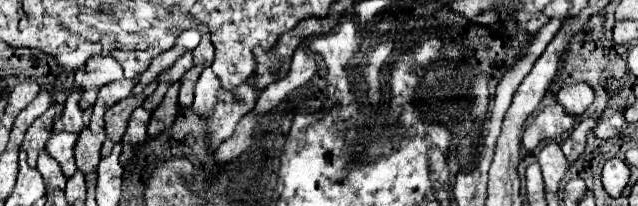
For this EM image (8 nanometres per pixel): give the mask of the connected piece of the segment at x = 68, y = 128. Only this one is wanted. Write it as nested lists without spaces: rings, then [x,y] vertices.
[[[75,88],[69,94],[67,102],[65,102],[65,112],[53,124],[55,132],[61,132],[61,130],[65,130],[65,132],[77,132],[77,134],[81,132],[81,128],[85,126],[85,120],[83,120],[85,110],[79,108],[79,100],[81,100],[81,88]]]

